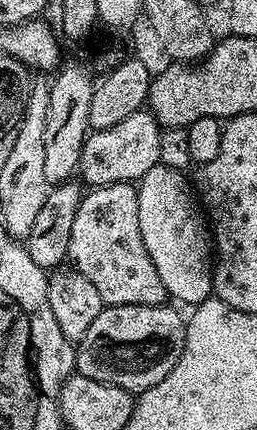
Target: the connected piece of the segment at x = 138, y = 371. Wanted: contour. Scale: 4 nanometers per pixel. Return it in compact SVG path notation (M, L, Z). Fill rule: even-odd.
M171 304L163 305L109 305L90 323L86 335L76 345L75 372L86 375L90 379L98 379L107 385L117 385L127 389L133 395L139 395L145 389L154 387L174 371L174 363L182 359L182 351L186 347L186 317L180 314L179 308Z

